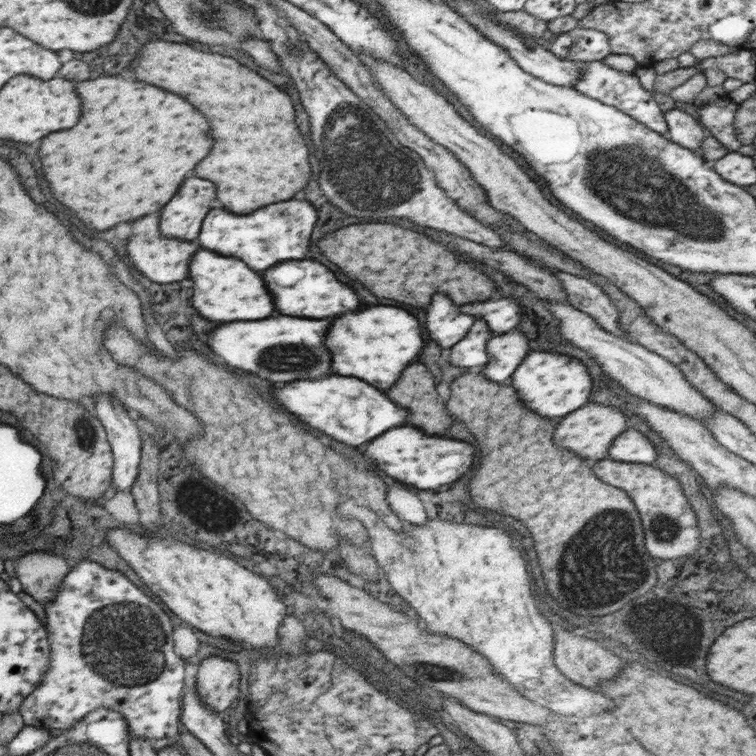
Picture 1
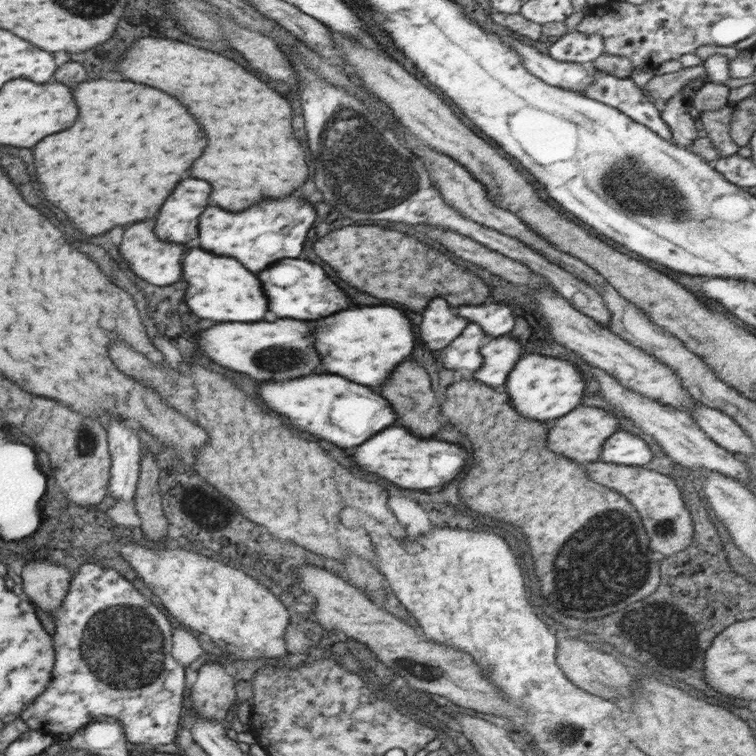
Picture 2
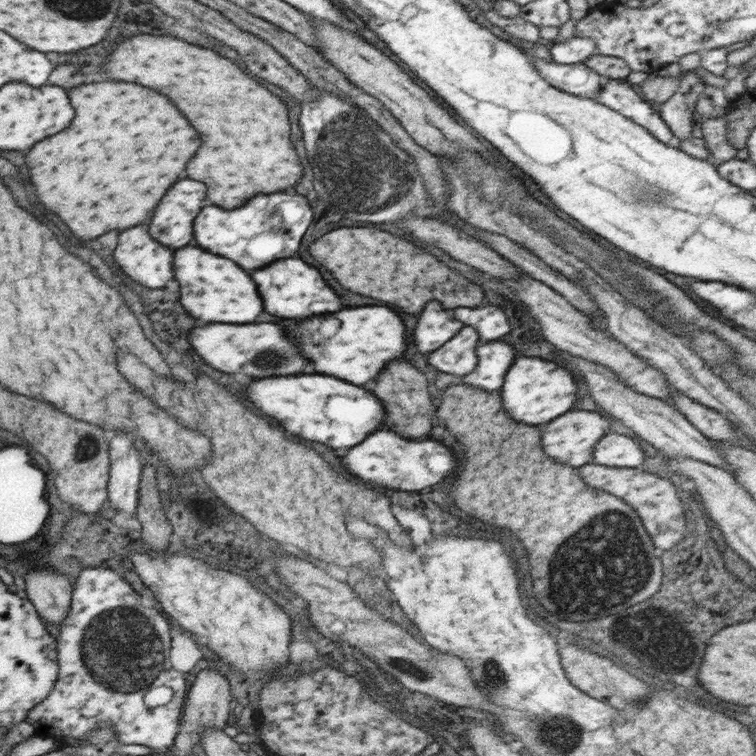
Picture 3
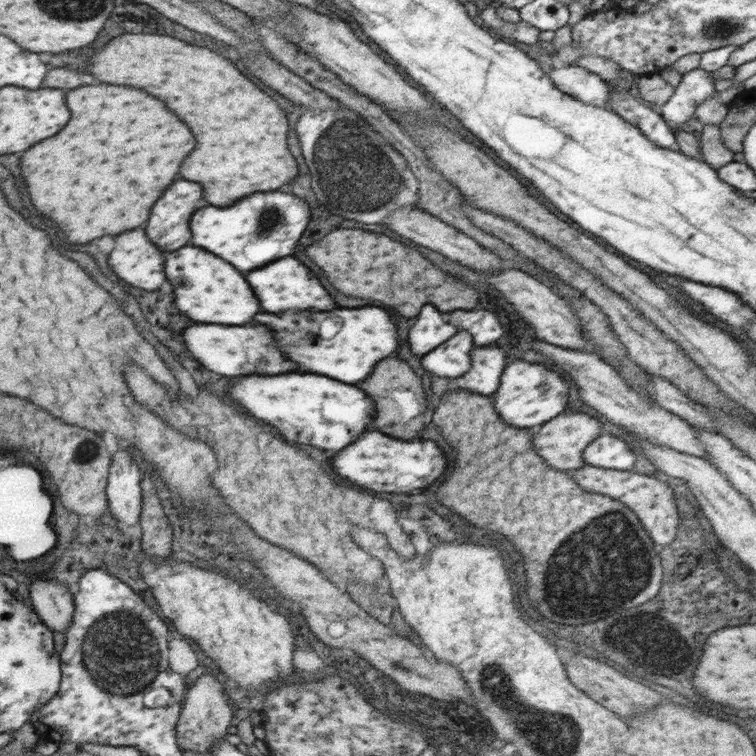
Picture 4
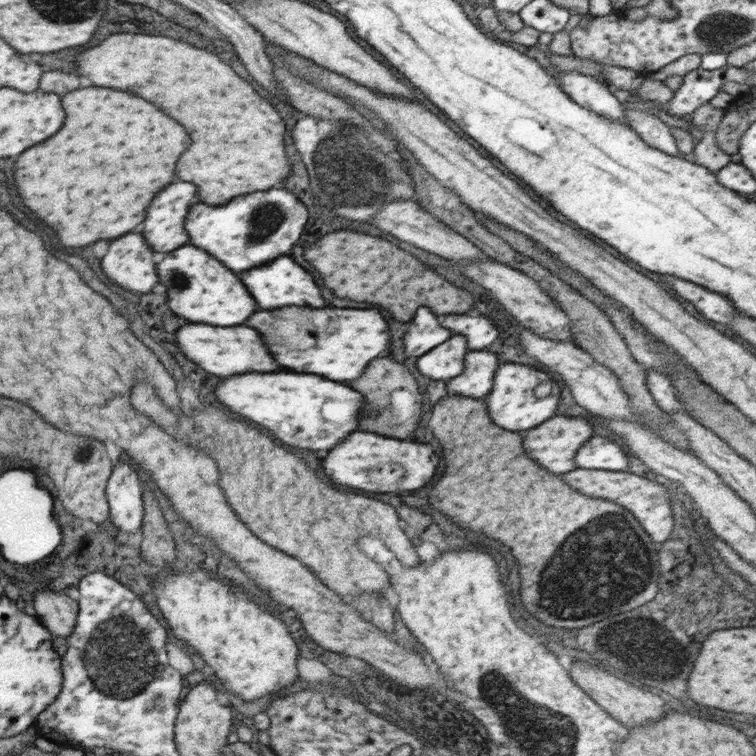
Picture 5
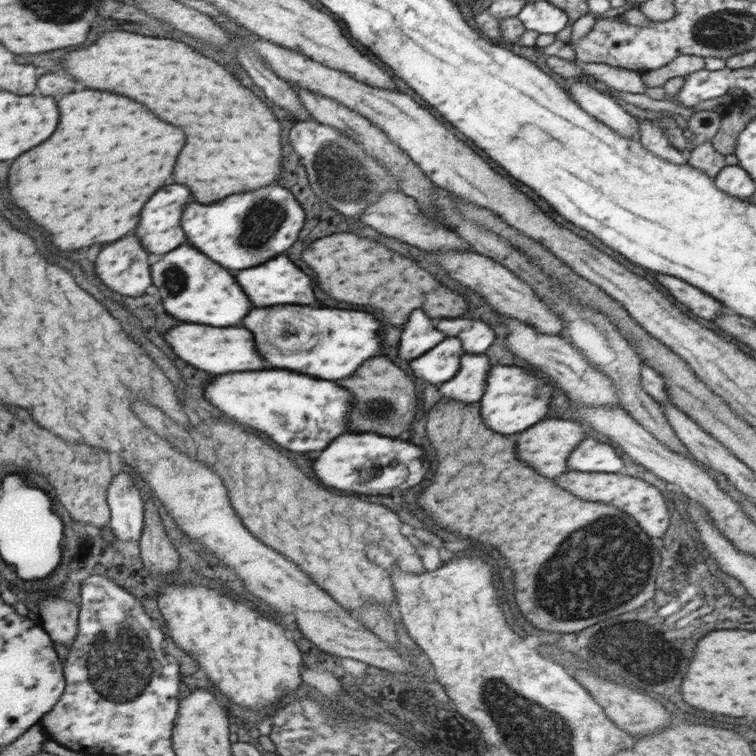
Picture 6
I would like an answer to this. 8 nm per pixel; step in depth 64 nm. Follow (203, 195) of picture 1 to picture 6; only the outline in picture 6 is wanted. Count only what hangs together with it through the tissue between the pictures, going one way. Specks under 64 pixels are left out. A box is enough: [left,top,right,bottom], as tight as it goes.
[140,184,196,254]

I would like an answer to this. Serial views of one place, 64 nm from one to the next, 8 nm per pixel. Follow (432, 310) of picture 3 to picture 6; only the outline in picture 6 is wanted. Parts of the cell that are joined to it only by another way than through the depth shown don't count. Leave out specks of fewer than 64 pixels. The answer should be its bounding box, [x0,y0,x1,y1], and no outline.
[400,310,447,360]

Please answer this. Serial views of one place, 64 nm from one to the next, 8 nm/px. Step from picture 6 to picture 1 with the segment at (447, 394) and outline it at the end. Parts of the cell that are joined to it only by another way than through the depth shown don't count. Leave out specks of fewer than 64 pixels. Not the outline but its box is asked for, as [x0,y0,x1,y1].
[479,328,530,383]

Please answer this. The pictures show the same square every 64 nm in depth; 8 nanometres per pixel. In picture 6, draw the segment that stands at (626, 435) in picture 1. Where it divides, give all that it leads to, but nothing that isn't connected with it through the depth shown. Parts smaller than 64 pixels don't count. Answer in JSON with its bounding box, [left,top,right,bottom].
[568,438,624,473]

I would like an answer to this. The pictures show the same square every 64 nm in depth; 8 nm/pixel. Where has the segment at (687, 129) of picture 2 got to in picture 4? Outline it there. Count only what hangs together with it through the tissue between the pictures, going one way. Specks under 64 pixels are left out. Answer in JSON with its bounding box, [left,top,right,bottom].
[658,65,736,130]

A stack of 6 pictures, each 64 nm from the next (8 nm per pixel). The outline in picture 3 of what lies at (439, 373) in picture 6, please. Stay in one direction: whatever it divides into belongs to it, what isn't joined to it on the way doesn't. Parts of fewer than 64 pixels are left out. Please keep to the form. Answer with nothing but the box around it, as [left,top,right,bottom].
[430,326,480,378]

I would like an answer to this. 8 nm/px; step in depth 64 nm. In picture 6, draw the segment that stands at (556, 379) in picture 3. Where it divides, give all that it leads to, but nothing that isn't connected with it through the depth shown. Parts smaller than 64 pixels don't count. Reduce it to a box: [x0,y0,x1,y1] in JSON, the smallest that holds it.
[480,366,554,435]

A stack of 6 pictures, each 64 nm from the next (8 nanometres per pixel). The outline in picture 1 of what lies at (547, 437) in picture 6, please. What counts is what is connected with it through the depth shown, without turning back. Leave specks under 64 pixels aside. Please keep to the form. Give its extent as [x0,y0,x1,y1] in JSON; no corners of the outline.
[552,403,628,462]

